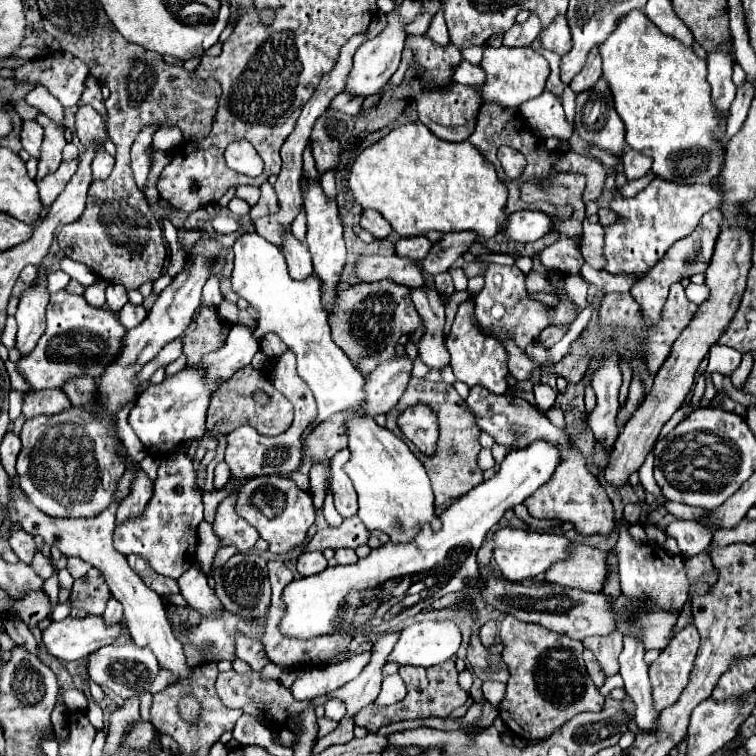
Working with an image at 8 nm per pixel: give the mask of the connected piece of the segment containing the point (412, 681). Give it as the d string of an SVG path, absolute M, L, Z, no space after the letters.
M452 659L446 661L446 663L438 663L434 667L428 667L428 669L402 665L400 667L400 677L404 679L404 683L408 687L408 695L400 703L386 705L386 707L376 705L376 703L366 705L356 715L356 725L366 728L371 733L376 733L379 728L392 723L392 721L418 719L418 717L448 717L452 713L452 709L464 705L466 699L468 699L468 693L458 685L458 671L456 671L456 665L454 665Z

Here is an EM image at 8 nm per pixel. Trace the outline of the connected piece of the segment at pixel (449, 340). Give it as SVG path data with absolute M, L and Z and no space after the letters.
M466 301L458 307L458 313L452 321L452 327L446 335L446 347L448 353L452 357L450 367L456 375L458 381L466 383L466 385L482 385L492 393L506 393L506 375L508 375L508 367L506 367L506 351L502 349L502 345L496 339L484 337L480 331L476 331L472 317L474 315L474 303Z

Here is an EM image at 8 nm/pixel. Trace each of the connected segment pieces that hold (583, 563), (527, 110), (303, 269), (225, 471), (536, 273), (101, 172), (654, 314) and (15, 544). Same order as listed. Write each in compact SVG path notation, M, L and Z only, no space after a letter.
M578 545L570 559L556 563L546 571L546 581L562 587L580 587L584 591L602 591L608 575L606 557L606 551L590 545Z
M542 93L520 105L520 113L530 129L534 129L540 137L558 137L570 139L574 133L572 123L566 121L562 103L552 93Z
M286 233L282 249L284 249L290 277L298 281L308 279L312 275L312 259L308 253L308 247L302 241L298 241L292 233Z
M220 461L214 469L214 489L224 489L230 481L230 469L226 467L226 461Z
M534 255L532 261L534 261L534 267L532 267L530 275L526 275L526 287L528 287L528 291L542 291L542 289L552 291L554 287L552 287L552 281L550 281L550 277L548 277L550 269L546 269L546 267L540 263L538 255Z
M100 149L94 157L94 163L92 163L94 179L106 179L112 169L114 169L114 157L110 153L106 153L104 149Z
M720 209L708 211L708 213L700 219L698 227L696 227L690 235L686 235L686 237L680 239L680 241L676 241L676 243L670 247L670 251L666 251L666 255L664 255L642 279L638 279L638 281L632 285L630 295L642 305L644 321L646 321L648 327L654 325L654 323L658 323L660 311L662 311L662 307L664 307L664 303L666 303L666 295L668 295L668 289L670 289L672 283L682 281L682 279L686 279L686 277L692 277L694 273L704 273L704 271L706 271L706 267L708 267L708 263L710 263L710 257L712 257L712 251L714 251L714 245L716 245L716 239L718 239L718 233L720 233L720 221L722 221Z
M12 525L12 535L10 535L10 545L14 549L14 553L18 555L18 559L22 563L30 563L34 559L36 553L36 545L34 545L34 537L26 531L22 531L18 525Z

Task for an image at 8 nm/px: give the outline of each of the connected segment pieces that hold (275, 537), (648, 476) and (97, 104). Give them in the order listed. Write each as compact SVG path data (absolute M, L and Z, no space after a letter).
M272 475L272 477L256 477L248 481L238 495L236 513L244 517L260 537L270 545L270 553L282 555L296 547L302 547L308 535L310 525L314 523L314 505L312 497L298 489L294 479L288 475Z
M654 447L651 450L651 452L646 457L646 460L640 470L639 478L642 486L644 487L646 492L652 493L655 495L657 500L649 505L648 507L648 514L654 510L657 509L659 506L659 501L664 497L659 486L657 485L654 476L653 476L653 467L654 467Z
M90 79L86 83L86 91L82 93L82 99L80 103L86 103L86 105L92 105L104 119L106 119L106 107L104 107L104 99L102 99L102 93L100 93L100 87L94 83L94 79Z

